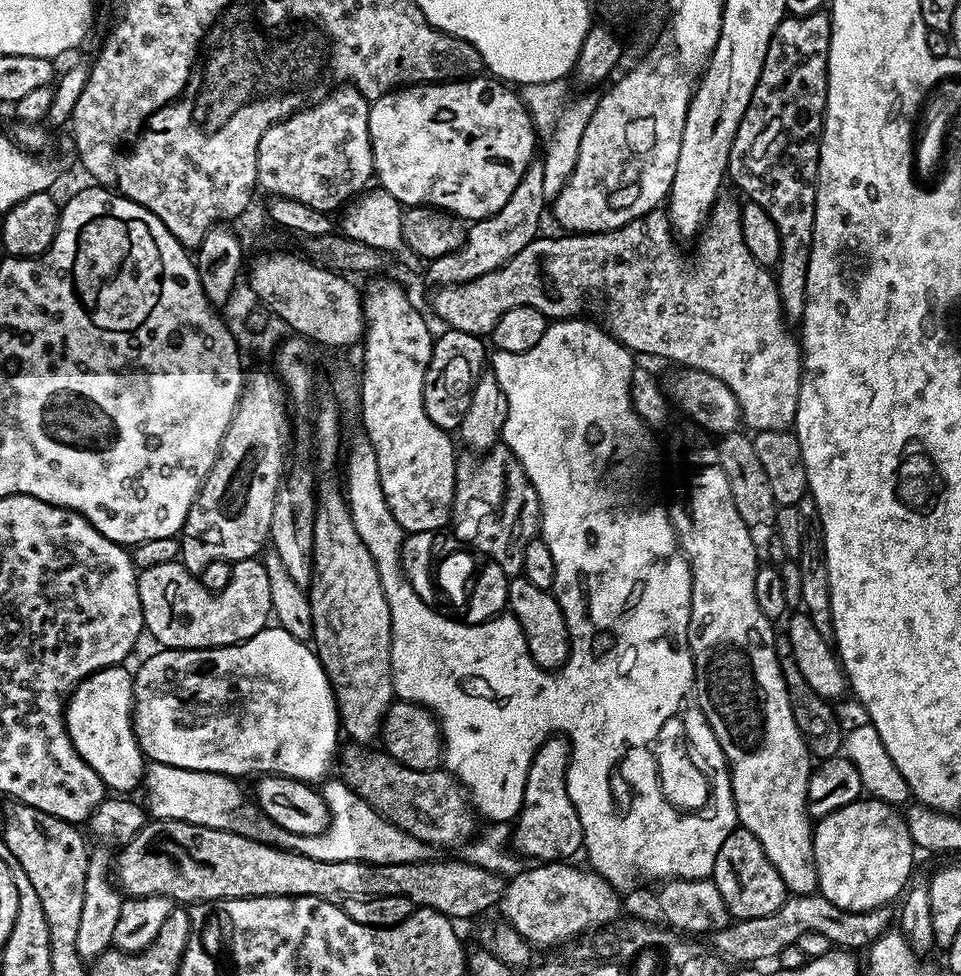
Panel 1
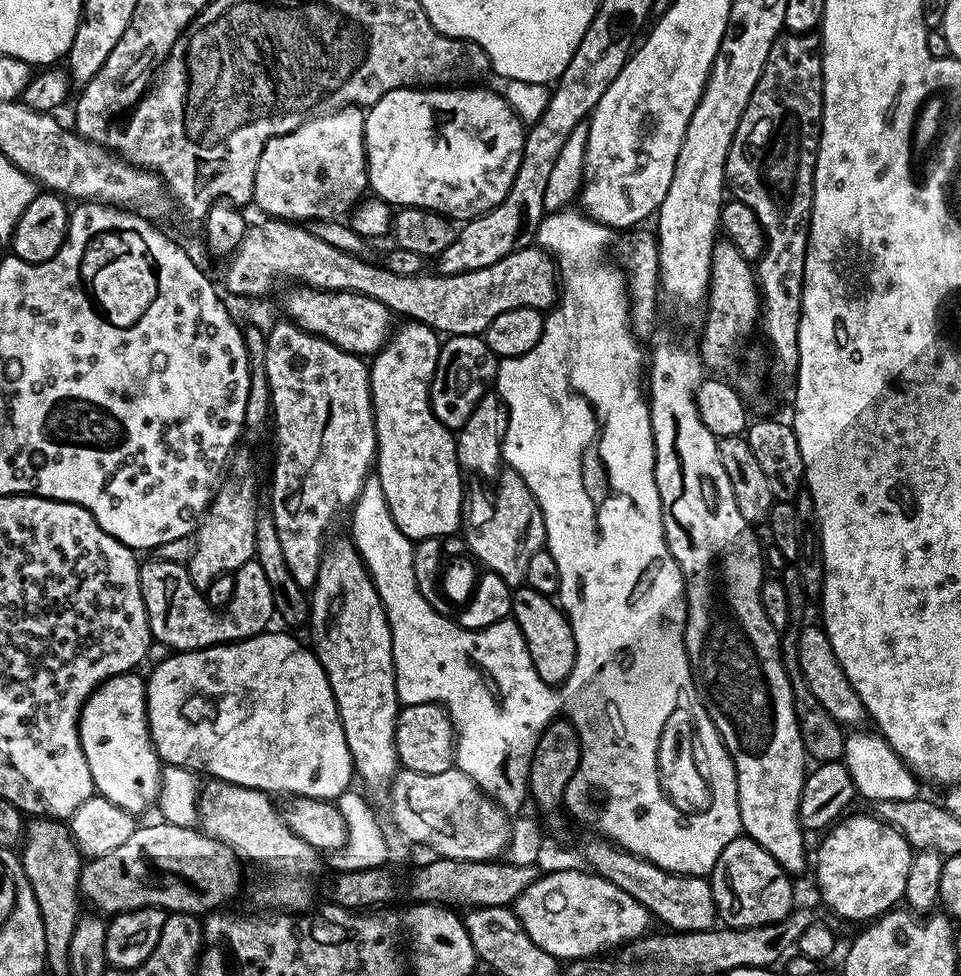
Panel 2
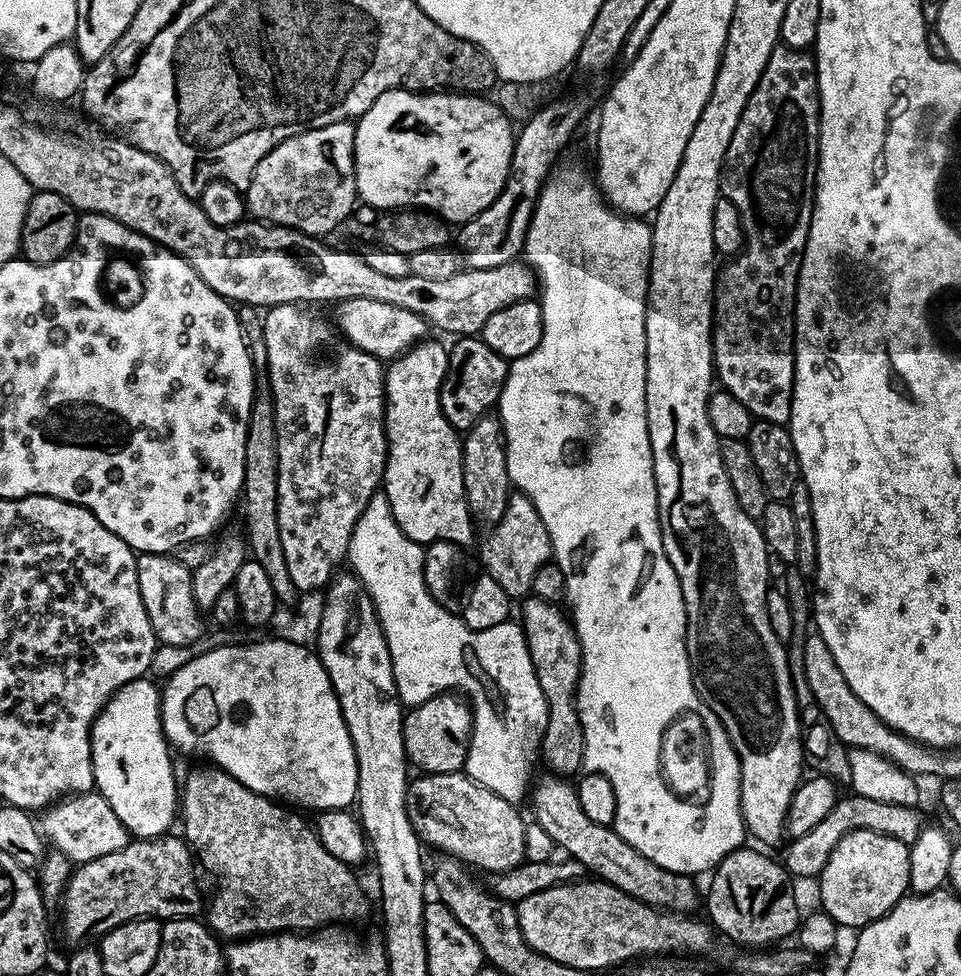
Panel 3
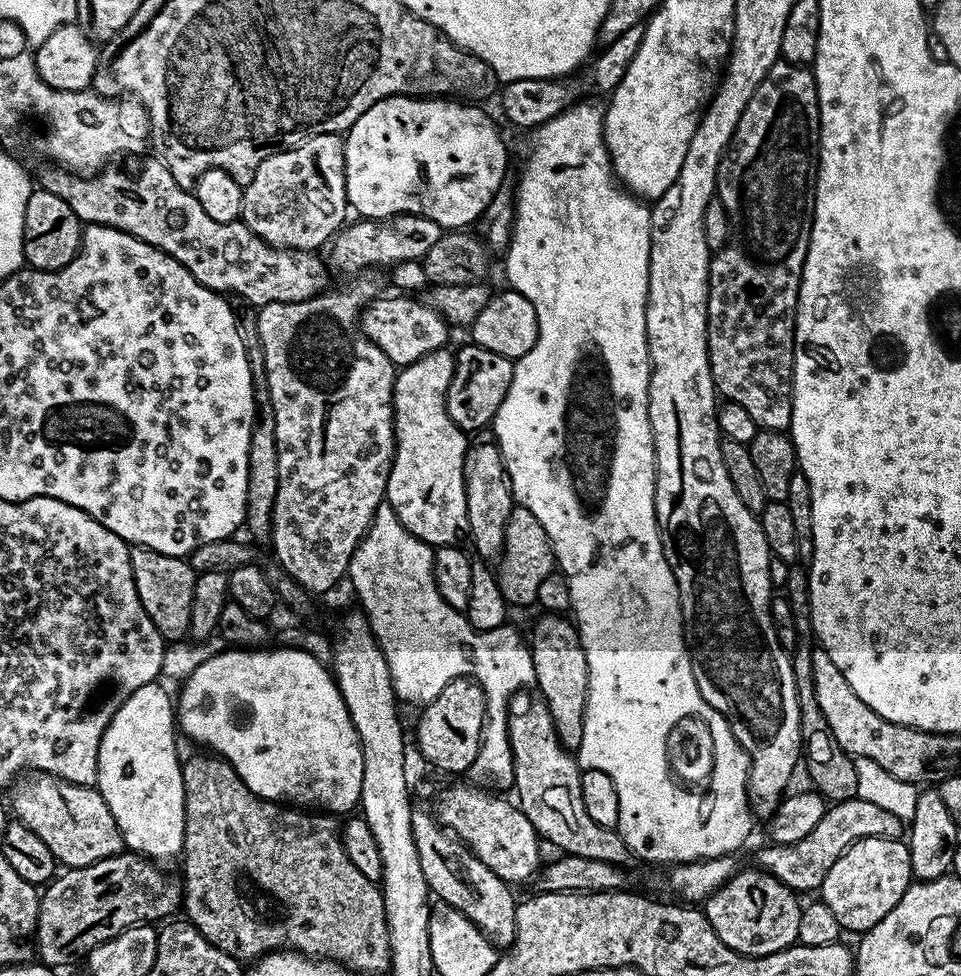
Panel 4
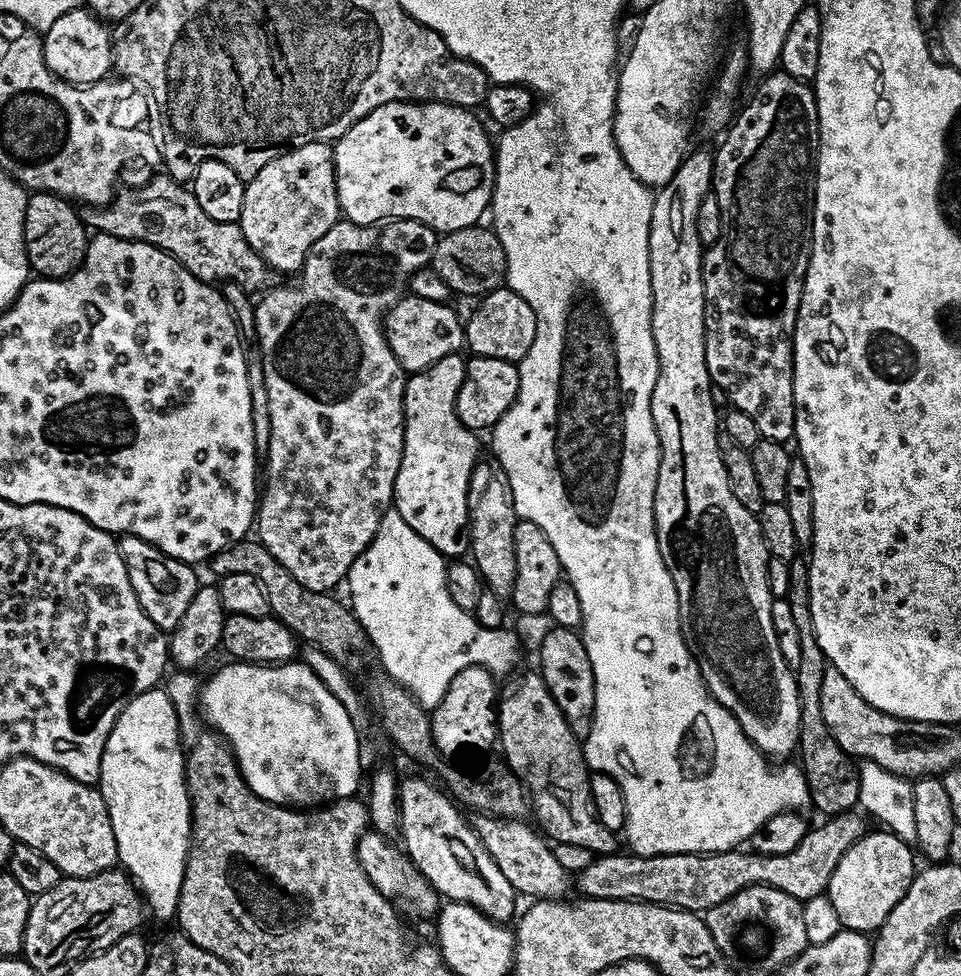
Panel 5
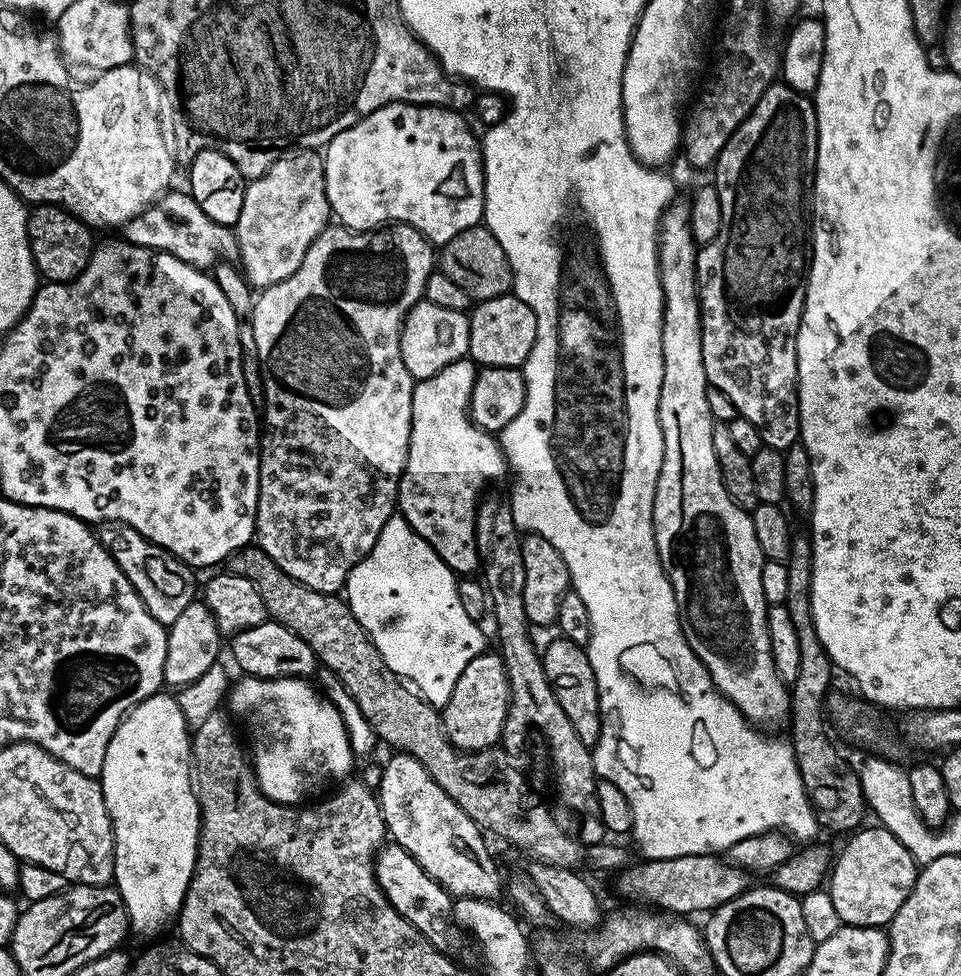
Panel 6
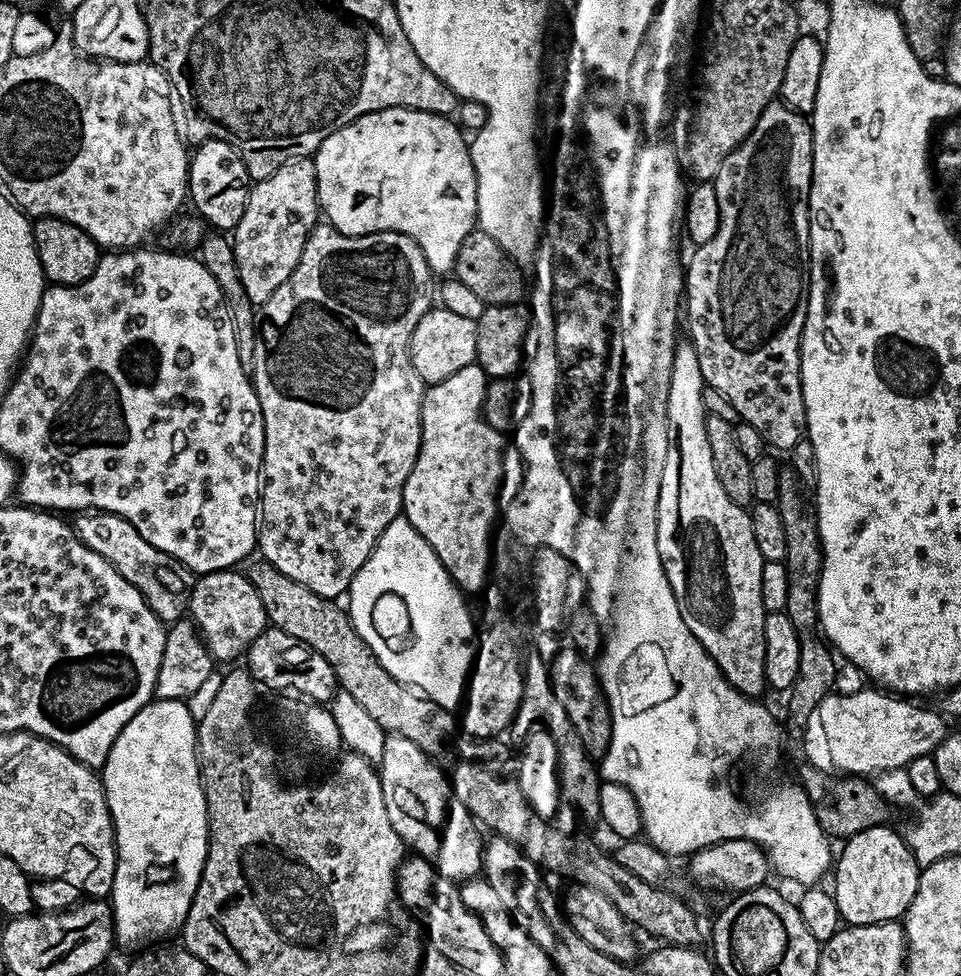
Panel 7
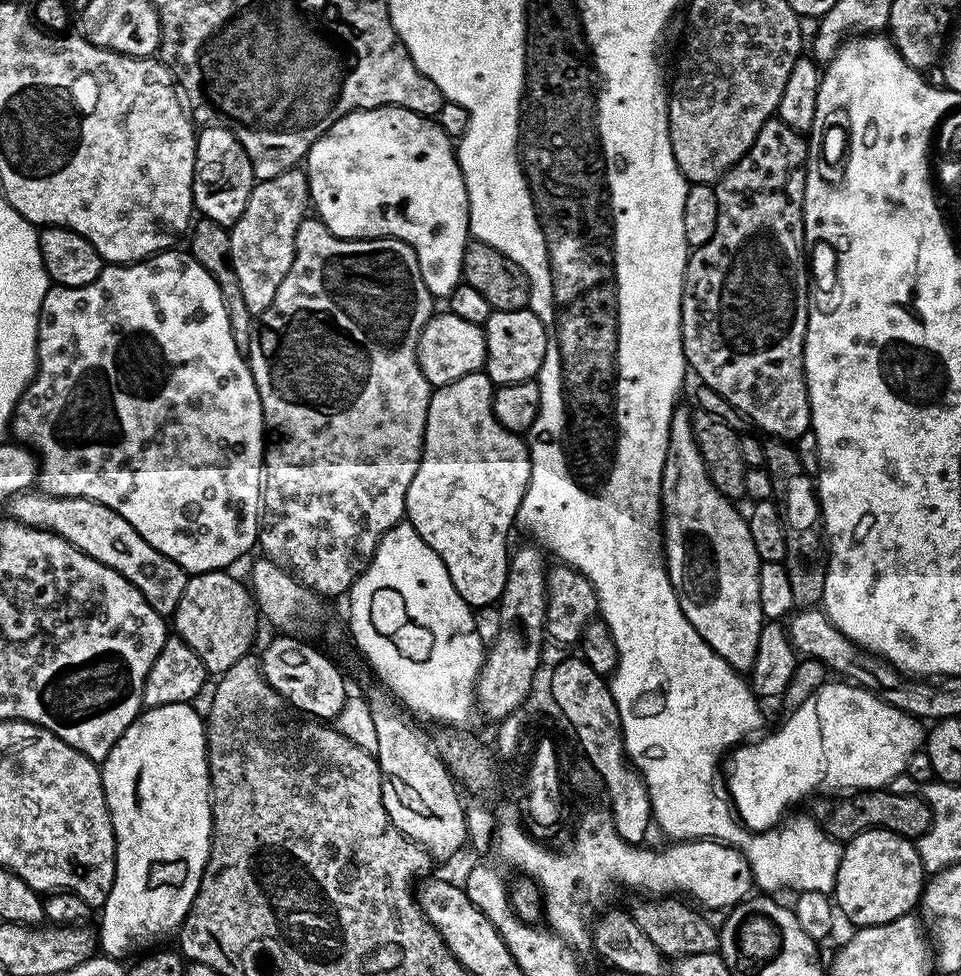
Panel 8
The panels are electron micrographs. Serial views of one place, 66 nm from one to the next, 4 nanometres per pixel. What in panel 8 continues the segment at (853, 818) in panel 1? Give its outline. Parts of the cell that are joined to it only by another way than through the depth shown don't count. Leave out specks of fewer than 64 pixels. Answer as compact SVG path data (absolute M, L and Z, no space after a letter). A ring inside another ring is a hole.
M871 828L869 832L858 834L843 845L840 853L840 865L836 875L834 889L834 904L839 915L844 916L852 926L869 928L875 924L894 922L898 918L909 915L912 908L921 903L926 873L920 861L920 849L907 836L900 836L897 832L888 832L884 828Z

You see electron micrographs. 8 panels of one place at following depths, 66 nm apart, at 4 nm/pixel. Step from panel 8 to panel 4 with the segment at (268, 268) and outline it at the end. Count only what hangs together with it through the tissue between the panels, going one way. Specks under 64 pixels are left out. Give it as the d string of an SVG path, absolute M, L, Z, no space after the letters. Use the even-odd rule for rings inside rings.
M331 132L330 134L310 136L307 140L296 145L295 148L278 150L273 156L266 158L262 162L262 166L258 166L258 170L254 170L254 178L249 184L243 185L243 190L244 197L242 198L240 220L254 234L258 234L258 238L262 238L267 244L272 244L276 248L297 248L299 252L316 252L320 250L320 247L323 249L335 237L336 233L340 231L345 223L344 215L349 215L350 212L348 195L346 194L346 182L344 181L344 141L337 133Z

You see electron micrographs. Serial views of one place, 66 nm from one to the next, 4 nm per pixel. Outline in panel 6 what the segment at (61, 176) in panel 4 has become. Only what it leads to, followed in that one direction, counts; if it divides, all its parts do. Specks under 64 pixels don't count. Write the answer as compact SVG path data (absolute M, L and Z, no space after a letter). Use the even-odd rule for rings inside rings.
M169 190L142 214L138 214L122 229L123 239L129 244L168 252L174 258L201 270L215 269L221 262L232 262L240 255L235 231L227 224L214 222L202 214L202 206L194 202L187 191Z

